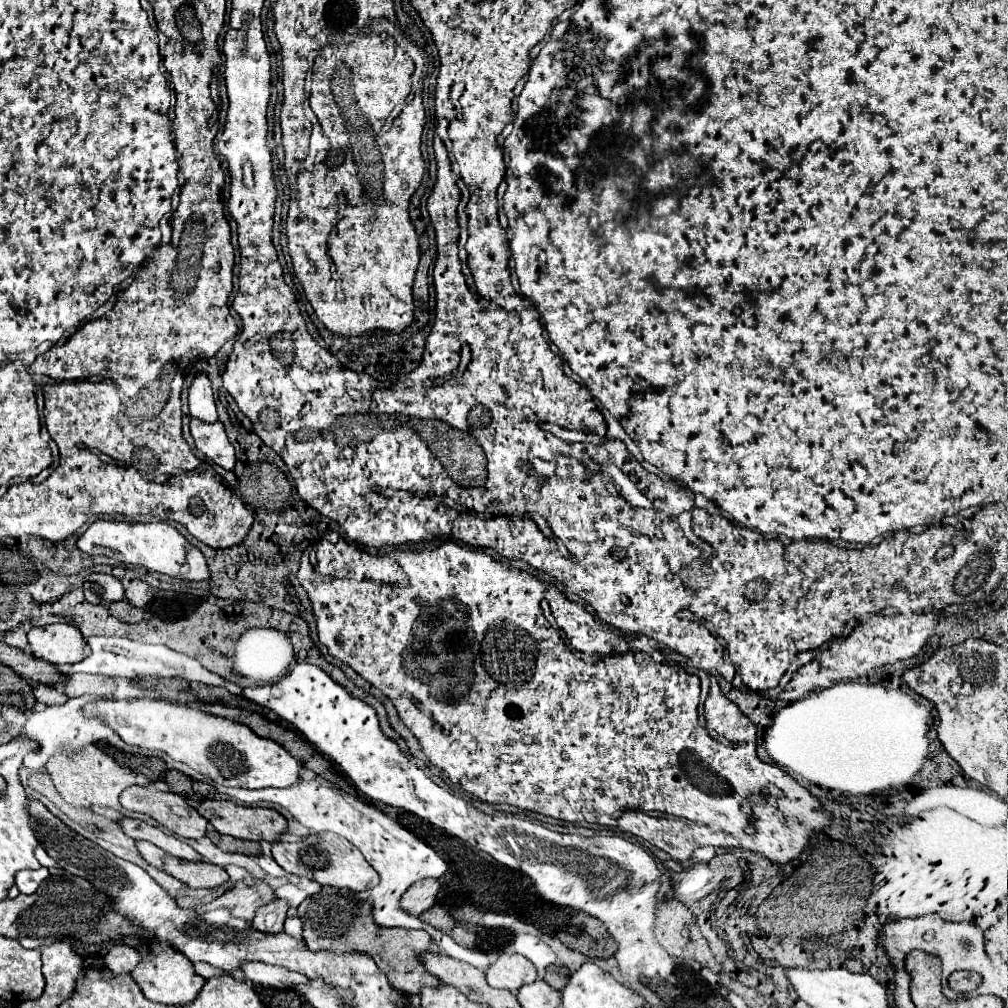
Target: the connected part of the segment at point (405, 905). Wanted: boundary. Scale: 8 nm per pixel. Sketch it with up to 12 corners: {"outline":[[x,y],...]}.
{"outline":[[414,882],[400,898],[400,908],[420,916],[434,906],[440,882]]}

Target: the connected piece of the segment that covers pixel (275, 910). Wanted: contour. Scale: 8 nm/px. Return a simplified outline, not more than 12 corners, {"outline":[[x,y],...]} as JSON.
{"outline":[[274,900],[258,910],[252,926],[266,934],[284,932],[290,904]]}

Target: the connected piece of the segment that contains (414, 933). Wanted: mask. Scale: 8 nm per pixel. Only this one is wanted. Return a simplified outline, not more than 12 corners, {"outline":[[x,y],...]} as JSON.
{"outline":[[326,886],[298,906],[310,950],[364,952],[402,994],[442,986],[424,930],[378,926]]}

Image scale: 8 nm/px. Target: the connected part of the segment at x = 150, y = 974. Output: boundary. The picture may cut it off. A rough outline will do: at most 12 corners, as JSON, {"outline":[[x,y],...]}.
{"outline":[[162,942],[130,974],[148,1000],[182,1006],[206,982]]}

